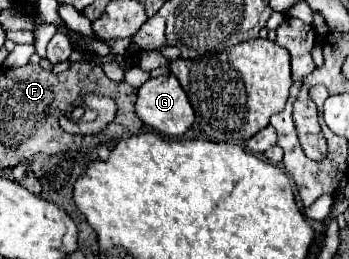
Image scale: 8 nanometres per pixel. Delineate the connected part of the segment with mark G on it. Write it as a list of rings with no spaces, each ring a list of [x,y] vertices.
[[[161,75],[161,77],[155,77],[155,79],[147,79],[137,89],[135,113],[145,125],[149,125],[153,131],[157,131],[157,133],[161,133],[165,137],[183,135],[195,121],[193,107],[189,105],[189,99],[187,99],[185,91],[181,89],[177,77],[173,77],[173,75]]]

